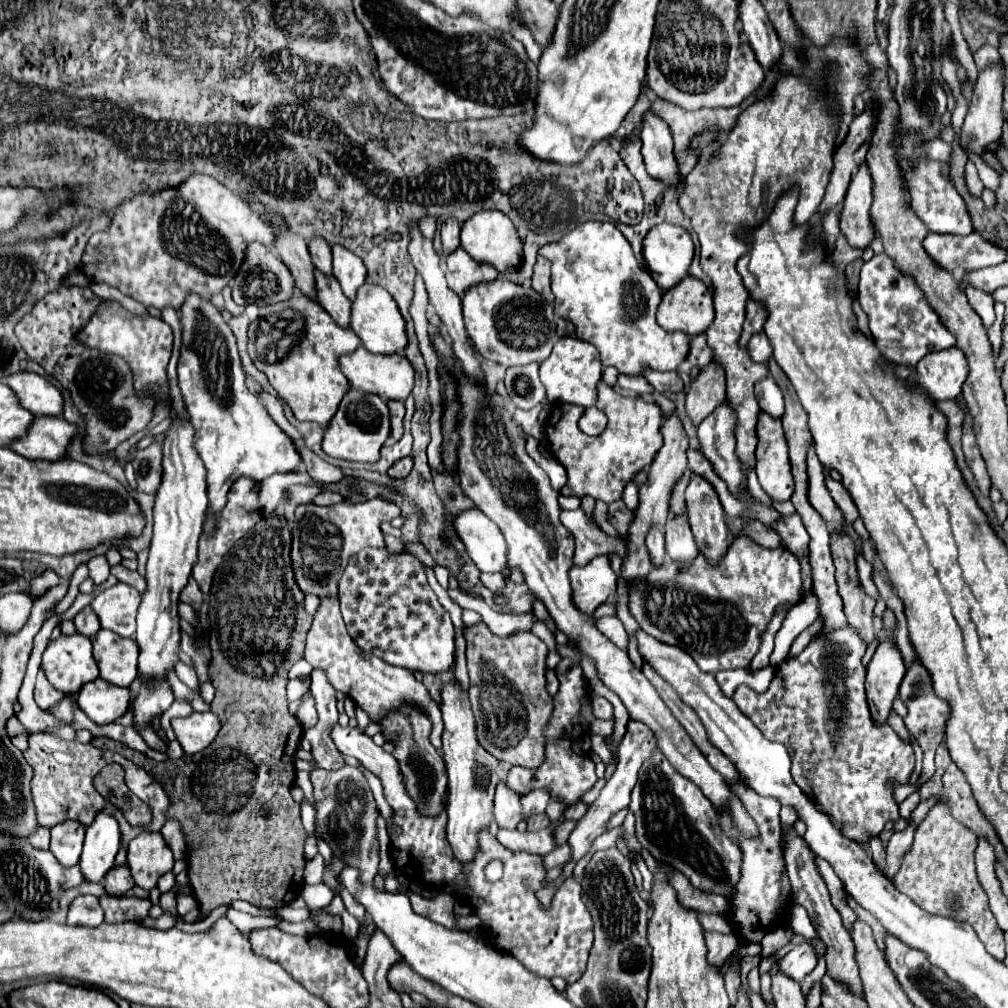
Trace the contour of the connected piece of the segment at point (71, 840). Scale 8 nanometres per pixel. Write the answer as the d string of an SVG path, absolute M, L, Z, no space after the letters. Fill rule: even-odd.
M66 820L52 828L50 852L64 868L70 868L76 866L80 860L82 842L84 842L84 826L74 820Z

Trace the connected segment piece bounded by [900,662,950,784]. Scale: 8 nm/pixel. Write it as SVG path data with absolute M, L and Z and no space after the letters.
M914 662L908 670L908 676L904 676L904 682L900 688L900 698L908 704L908 716L904 718L904 724L910 732L910 736L914 736L914 740L924 750L923 769L919 779L920 784L924 784L935 772L934 752L936 752L938 744L944 740L946 716L950 714L950 706L944 700L938 700L938 696L934 696L930 676L918 662Z

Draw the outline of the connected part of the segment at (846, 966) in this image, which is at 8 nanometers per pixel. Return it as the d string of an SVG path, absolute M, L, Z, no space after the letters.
M788 828L784 834L784 860L786 860L790 886L792 886L792 898L796 904L800 904L808 910L812 926L816 928L818 936L826 944L826 974L830 978L834 978L836 982L844 984L852 994L864 998L864 988L862 988L858 964L854 958L854 954L856 954L854 942L852 942L848 930L842 926L842 918L840 918L838 910L830 902L830 892L828 892L826 882L820 876L818 866L816 866L816 854L808 848L806 840L794 832L794 828Z

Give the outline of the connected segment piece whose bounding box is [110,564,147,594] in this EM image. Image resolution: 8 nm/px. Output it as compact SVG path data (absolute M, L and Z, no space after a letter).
M122 564L112 566L110 573L114 575L119 581L134 586L141 594L146 591L147 583L143 576L137 571L130 571L125 568Z

